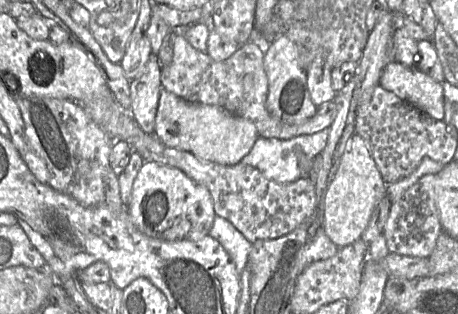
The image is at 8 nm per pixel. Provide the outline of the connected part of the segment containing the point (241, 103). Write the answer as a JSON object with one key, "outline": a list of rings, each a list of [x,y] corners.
{"outline":[[[178,34],[173,43],[172,61],[161,68],[161,87],[185,101],[219,106],[234,115],[248,119],[256,126],[259,136],[268,139],[291,139],[330,128],[337,114],[337,107],[333,101],[321,105],[312,118],[298,125],[283,123],[268,112],[268,78],[264,68],[264,55],[264,45],[258,38],[254,38],[240,45],[228,59],[216,62],[206,52],[195,49],[183,34]]]}

